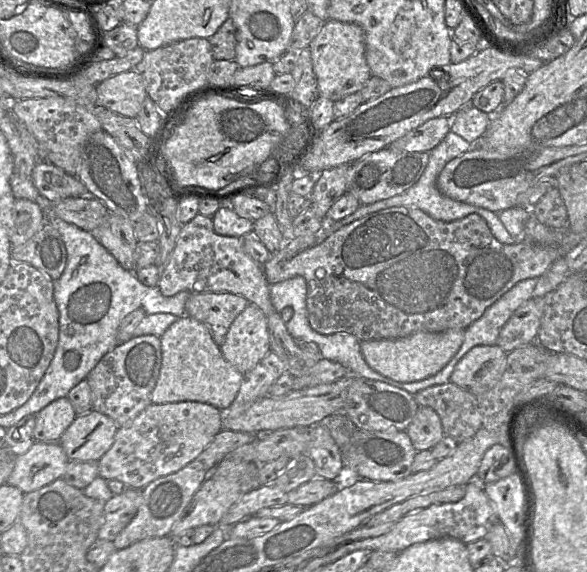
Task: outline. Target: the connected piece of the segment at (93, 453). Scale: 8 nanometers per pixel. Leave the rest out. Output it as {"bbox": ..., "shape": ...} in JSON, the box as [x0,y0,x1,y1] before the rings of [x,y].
{"bbox":[59,410,118,462],"shape":[[[91,410],[77,415],[59,443],[69,460],[98,462],[114,443],[118,429],[111,418]]]}

